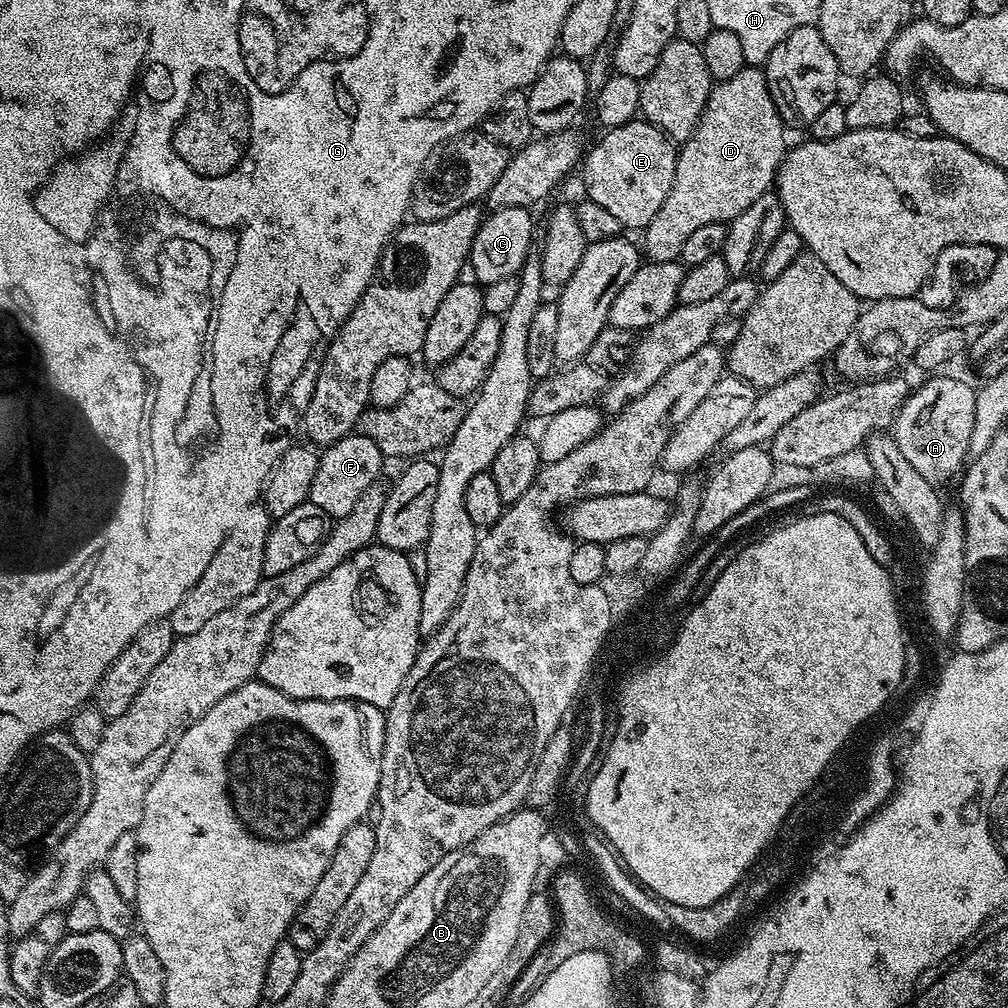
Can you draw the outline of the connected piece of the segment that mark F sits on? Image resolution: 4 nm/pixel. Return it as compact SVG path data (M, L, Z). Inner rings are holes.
M349 434L341 438L338 442L327 445L319 453L318 471L314 473L314 482L310 482L310 494L307 503L319 506L321 510L326 510L326 514L333 521L338 521L362 498L370 486L381 479L380 471L386 464L386 457L370 442L370 438L363 434Z

